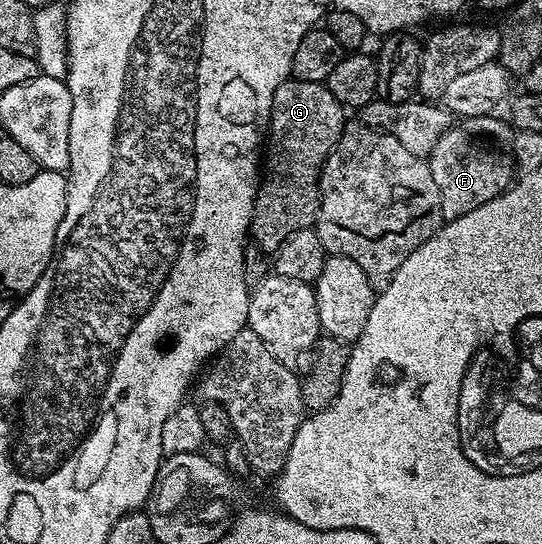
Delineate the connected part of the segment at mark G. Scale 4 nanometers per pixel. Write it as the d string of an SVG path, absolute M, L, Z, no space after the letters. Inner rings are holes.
M292 78L284 80L283 83L277 87L273 95L273 109L269 115L269 126L267 129L267 152L269 148L270 156L263 160L263 179L257 186L257 197L253 199L253 222L251 225L251 240L260 246L266 254L276 253L277 249L283 246L283 242L291 235L304 228L313 228L317 223L317 211L321 205L321 168L325 164L325 159L329 156L331 151L337 144L337 139L341 137L342 132L347 127L346 109L332 96L324 83L316 84L315 82L303 82L302 80L294 80Z

